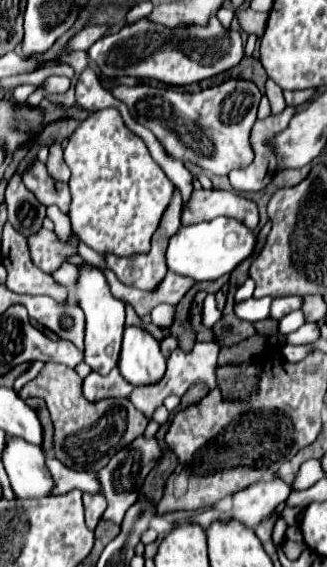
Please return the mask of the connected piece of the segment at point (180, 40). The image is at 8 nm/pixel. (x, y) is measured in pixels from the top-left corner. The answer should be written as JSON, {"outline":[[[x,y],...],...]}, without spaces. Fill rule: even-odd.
{"outline":[[[212,17],[206,27],[182,29],[166,29],[140,19],[136,23],[124,25],[114,35],[98,39],[88,49],[88,55],[106,77],[132,75],[150,77],[168,85],[188,85],[236,67],[244,57],[244,43],[238,31],[224,29],[216,17]]]}

